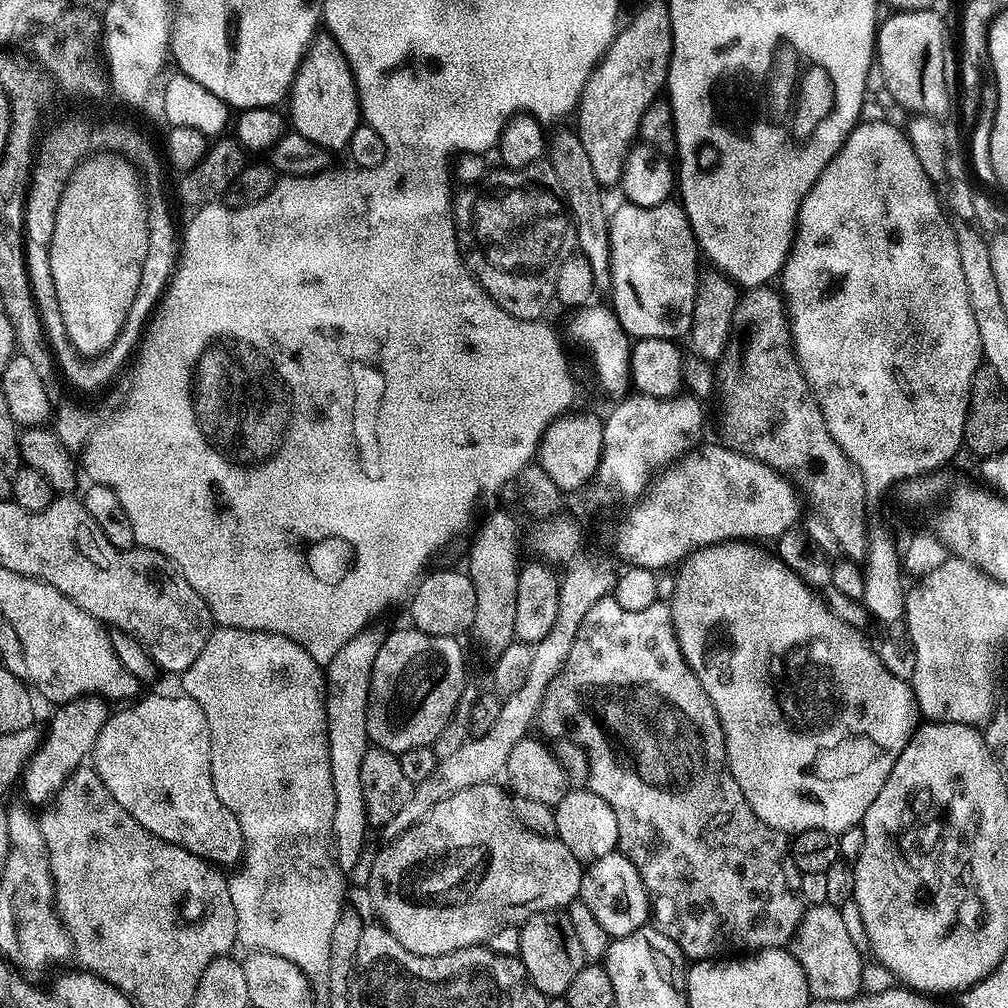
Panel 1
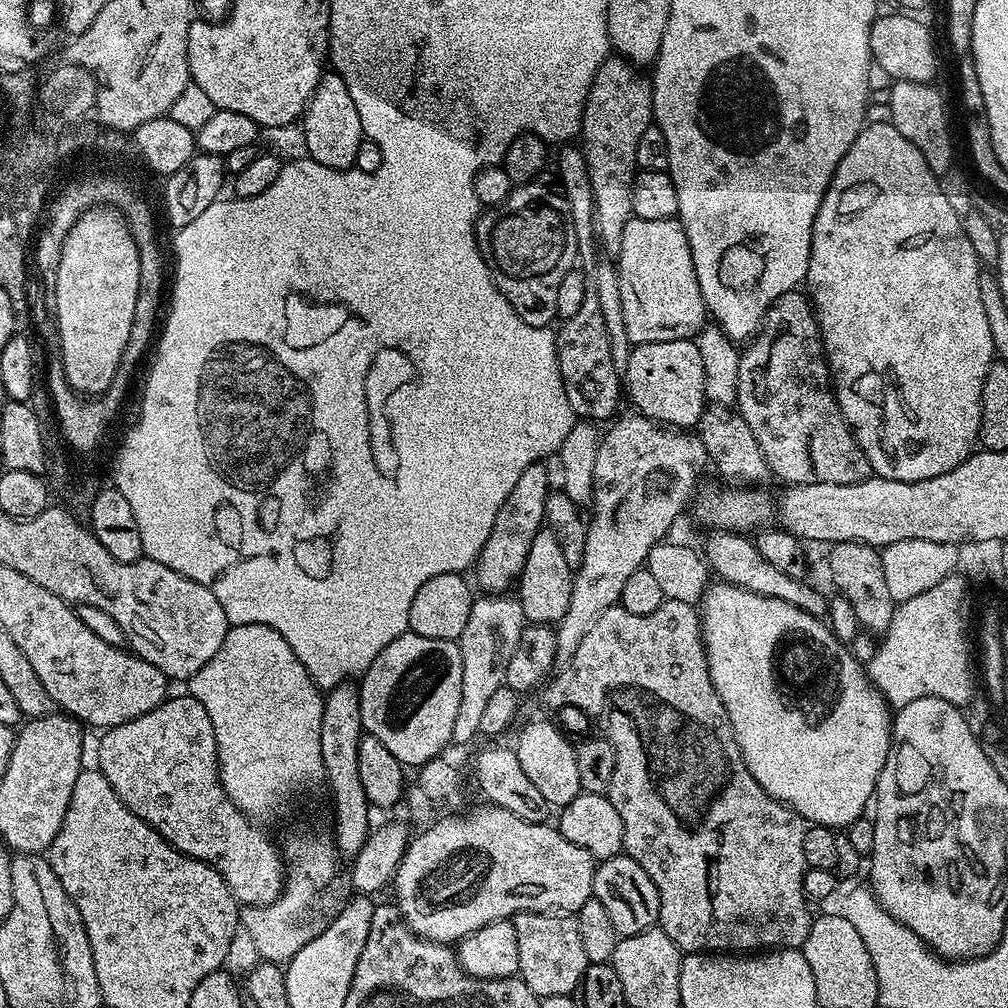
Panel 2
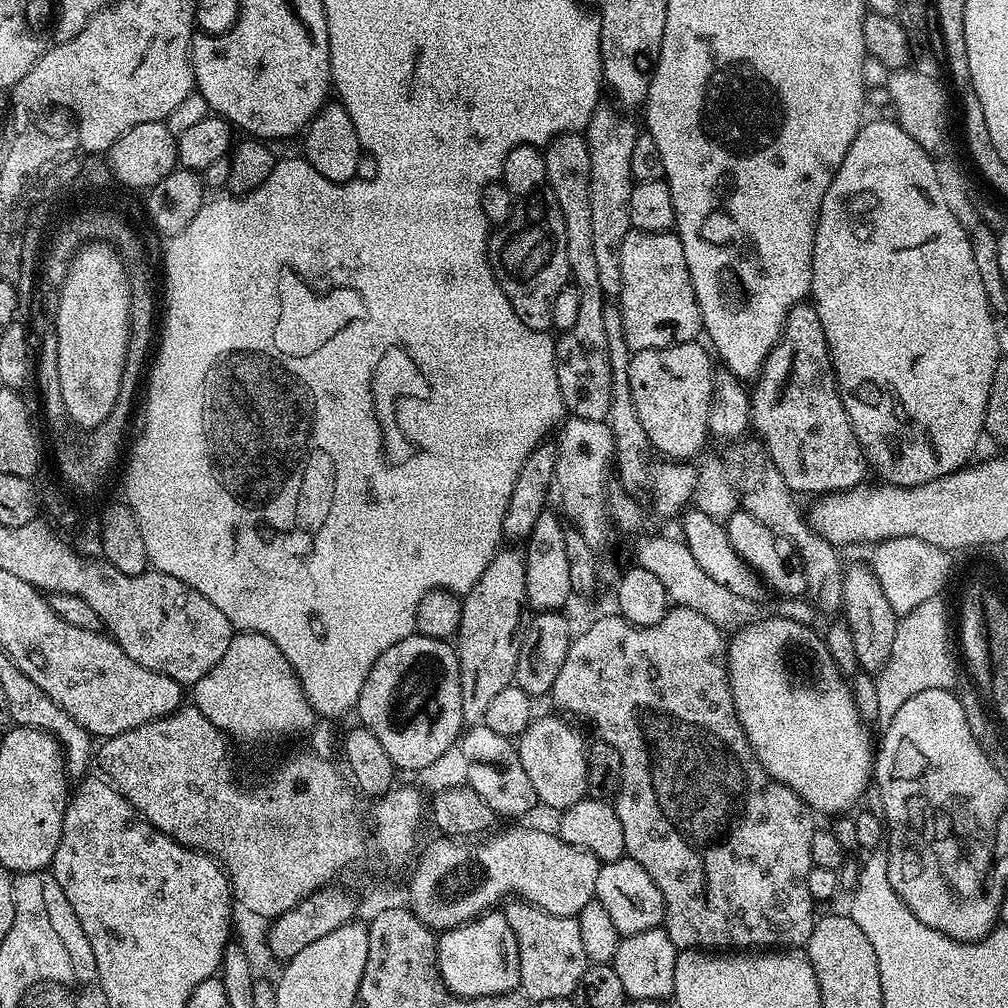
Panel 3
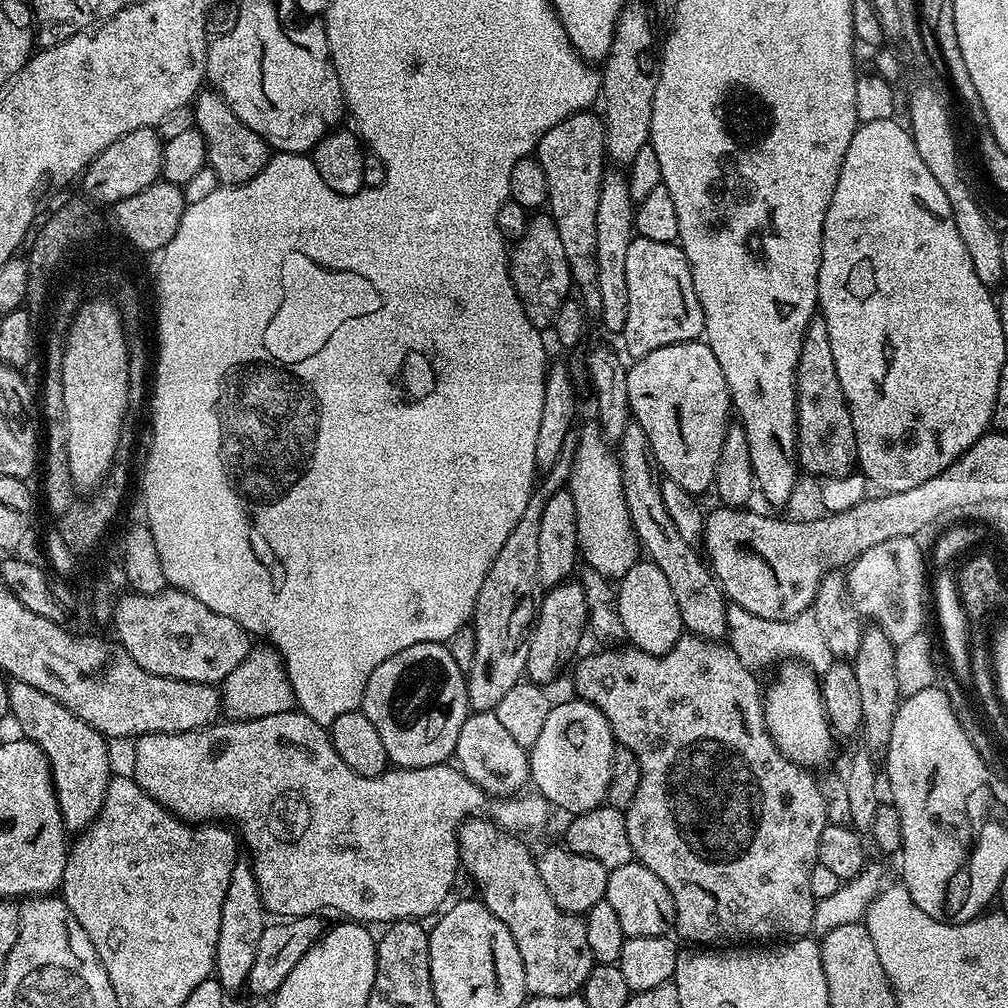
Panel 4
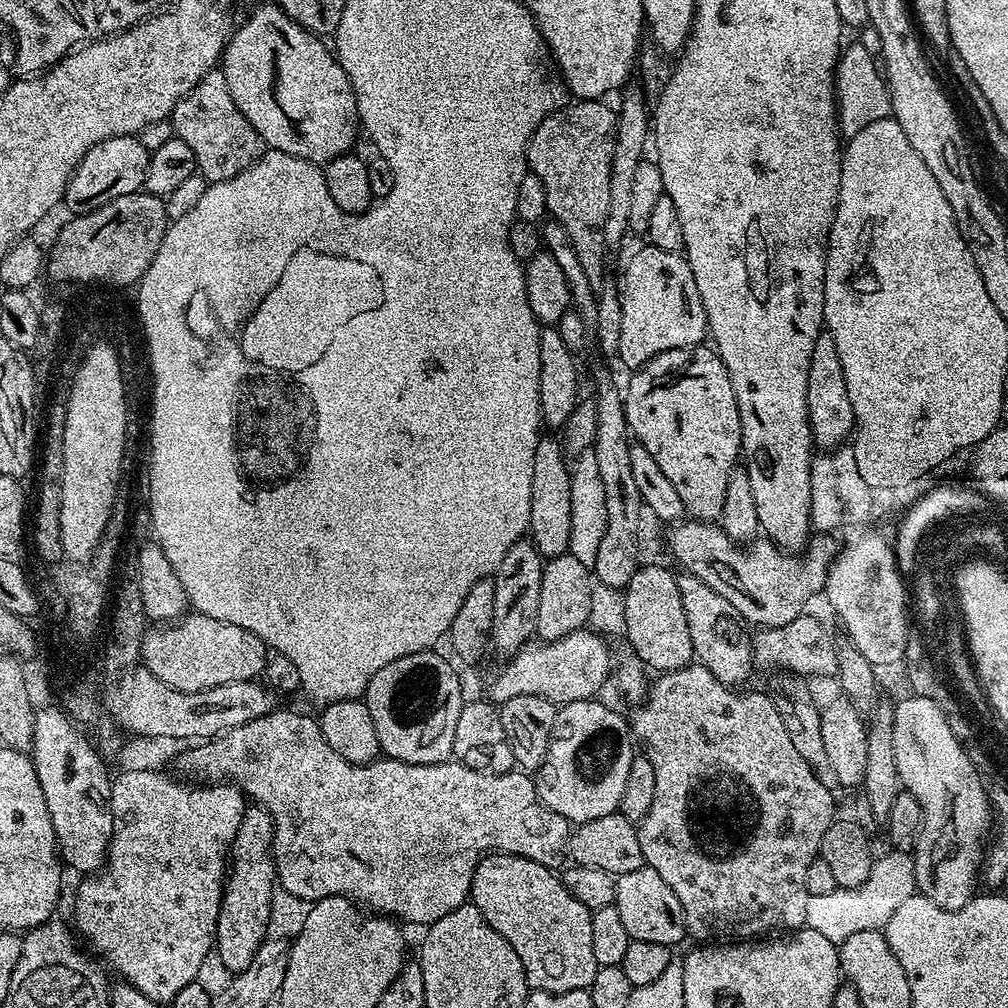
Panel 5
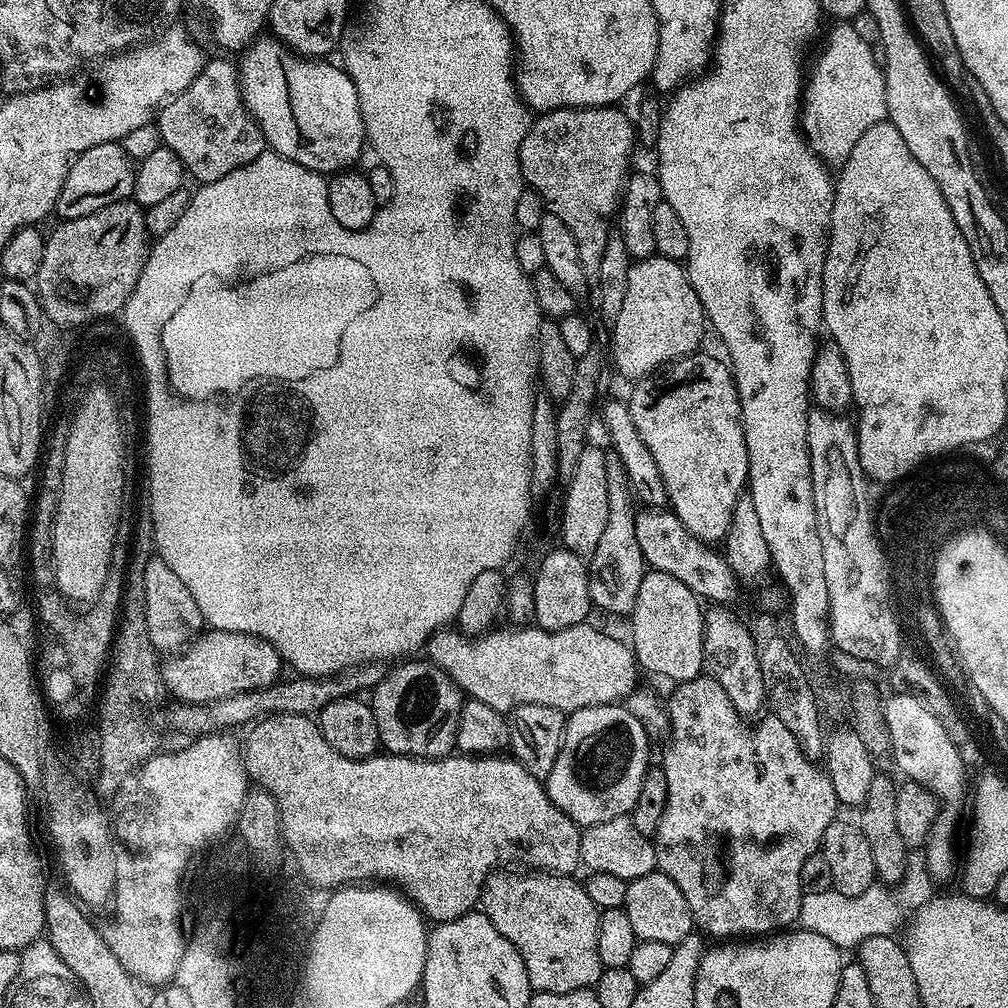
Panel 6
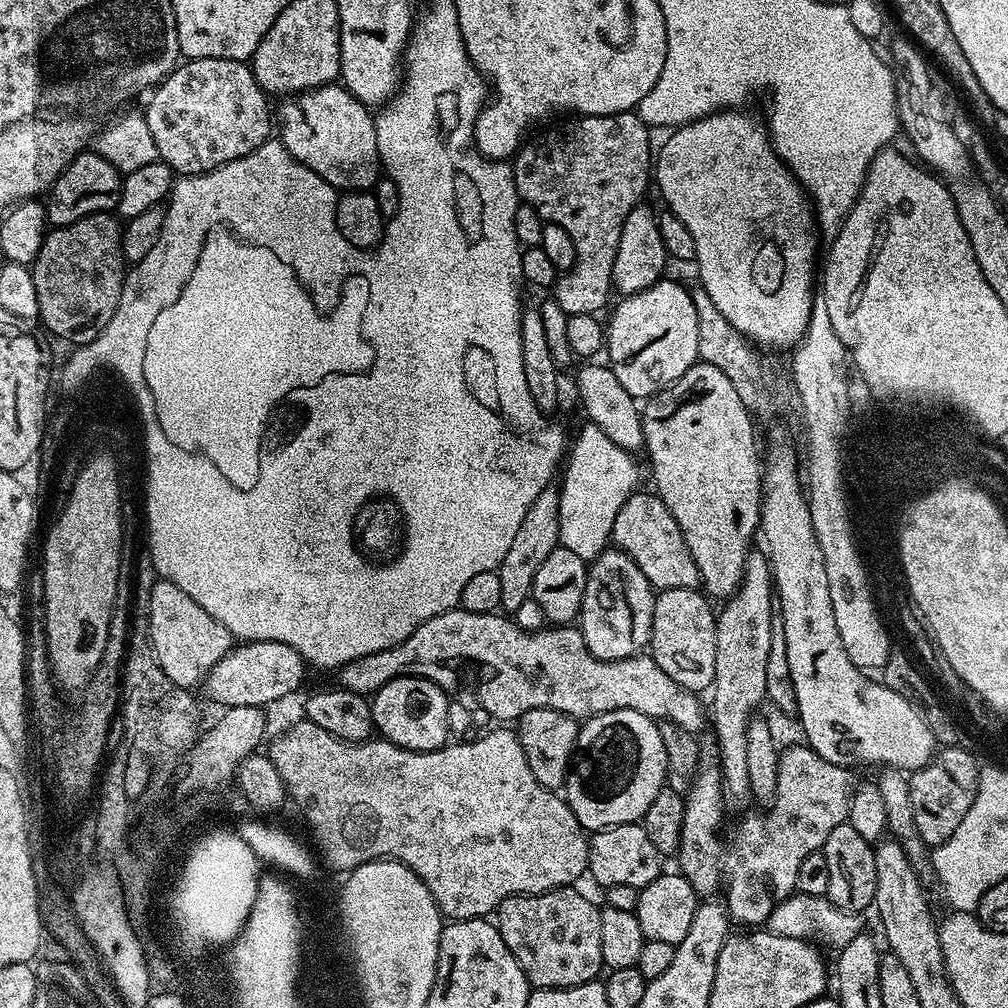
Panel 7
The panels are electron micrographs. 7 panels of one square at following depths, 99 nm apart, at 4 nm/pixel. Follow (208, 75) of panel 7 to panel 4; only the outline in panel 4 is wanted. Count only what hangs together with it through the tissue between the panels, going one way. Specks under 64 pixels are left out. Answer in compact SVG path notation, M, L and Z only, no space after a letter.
M204 90L197 95L190 108L190 116L191 119L192 116L196 119L193 120L195 127L204 136L207 167L212 168L221 185L235 186L250 182L250 178L254 178L268 165L268 143L258 134L254 134L254 130L250 130L250 126L246 126L246 122L242 122L242 118L238 118L238 114L230 110L230 106L226 106L226 102L215 90Z

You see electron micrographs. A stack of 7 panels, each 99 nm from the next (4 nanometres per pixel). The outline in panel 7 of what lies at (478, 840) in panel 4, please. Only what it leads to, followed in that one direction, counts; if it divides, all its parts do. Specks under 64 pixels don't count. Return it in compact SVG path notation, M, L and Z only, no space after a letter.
M569 886L551 888L549 892L533 896L511 896L496 907L494 913L496 929L502 934L502 942L510 946L510 954L518 958L518 966L522 966L533 989L573 988L579 984L591 984L601 975L604 959L600 908L592 905L582 893L575 892L576 890L575 887Z

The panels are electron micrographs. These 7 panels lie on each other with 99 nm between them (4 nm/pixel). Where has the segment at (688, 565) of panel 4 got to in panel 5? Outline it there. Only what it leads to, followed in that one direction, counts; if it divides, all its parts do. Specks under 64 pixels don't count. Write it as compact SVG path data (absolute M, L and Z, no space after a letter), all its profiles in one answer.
M685 571L676 576L676 581L678 594L682 594L682 610L686 610L686 626L690 626L693 657L723 684L740 686L754 672L753 633L749 625L740 617L738 610L734 610L734 606L730 606L730 602L726 602L726 598L722 598L718 590L710 590L706 582Z

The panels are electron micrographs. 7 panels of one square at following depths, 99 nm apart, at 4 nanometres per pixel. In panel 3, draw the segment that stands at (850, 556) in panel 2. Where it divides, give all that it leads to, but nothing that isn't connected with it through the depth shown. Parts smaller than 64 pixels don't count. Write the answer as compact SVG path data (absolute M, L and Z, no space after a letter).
M856 564L844 573L844 607L843 619L854 638L854 654L863 671L877 674L883 670L893 649L898 613L890 606L890 601L882 586L872 573L871 567Z

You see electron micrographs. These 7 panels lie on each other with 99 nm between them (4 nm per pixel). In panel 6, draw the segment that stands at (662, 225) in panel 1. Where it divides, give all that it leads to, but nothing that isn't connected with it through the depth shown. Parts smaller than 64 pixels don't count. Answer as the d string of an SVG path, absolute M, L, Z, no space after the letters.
M659 254L648 256L631 265L627 283L626 298L623 299L622 310L618 320L610 329L612 335L611 363L615 371L620 371L631 382L639 382L653 374L659 373L665 366L671 365L681 356L690 356L701 347L700 339L706 330L704 307L688 280L685 265L679 260L671 260Z

